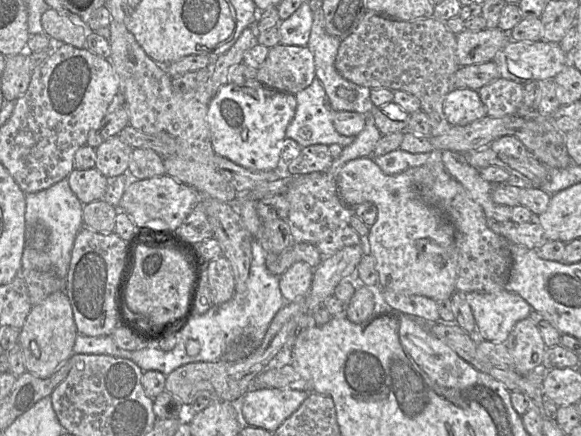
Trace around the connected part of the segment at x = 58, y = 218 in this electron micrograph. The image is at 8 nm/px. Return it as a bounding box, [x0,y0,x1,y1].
[22,178,83,280]

